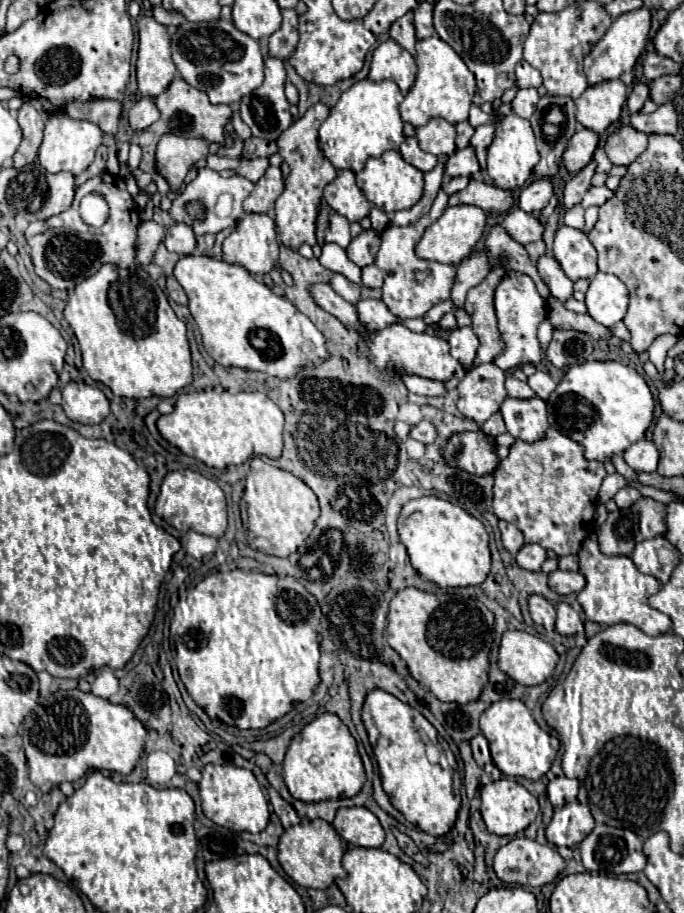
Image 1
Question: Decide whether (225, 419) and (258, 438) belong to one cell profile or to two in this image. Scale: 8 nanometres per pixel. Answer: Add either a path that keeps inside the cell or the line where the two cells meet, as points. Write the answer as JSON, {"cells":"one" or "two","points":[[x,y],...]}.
{"cells":"one","points":[[237,430]]}

